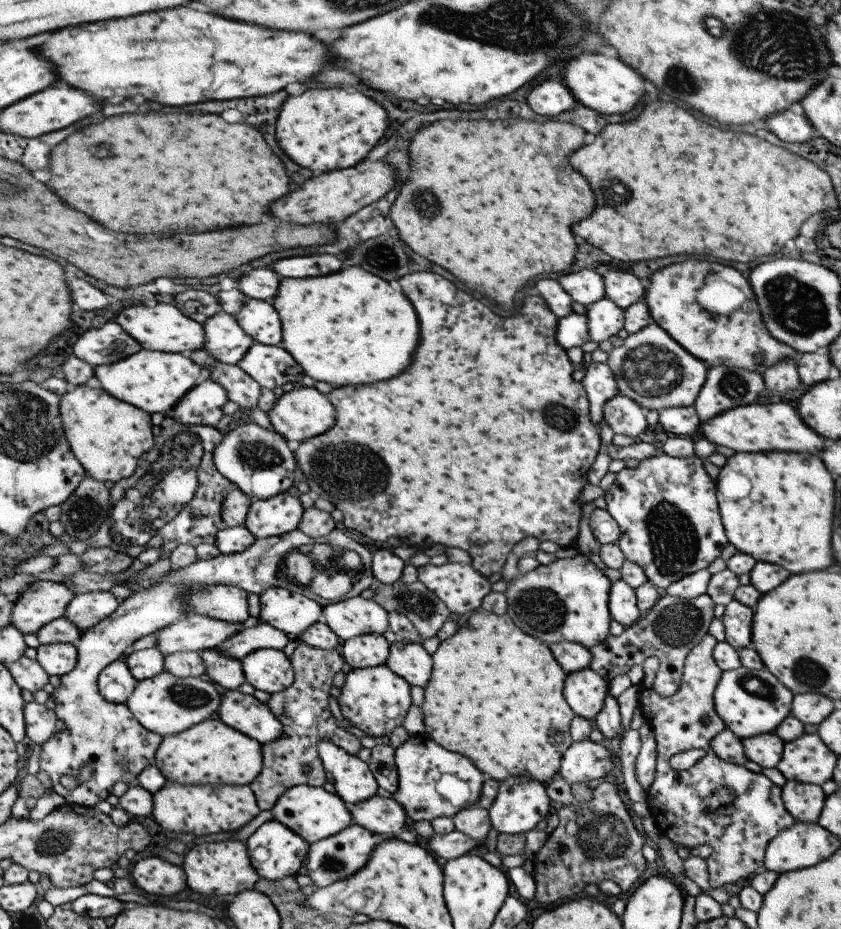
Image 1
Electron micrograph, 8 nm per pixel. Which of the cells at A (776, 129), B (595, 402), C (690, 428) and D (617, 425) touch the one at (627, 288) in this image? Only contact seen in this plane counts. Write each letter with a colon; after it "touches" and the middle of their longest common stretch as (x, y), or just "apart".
A: apart
B: apart
C: apart
D: apart

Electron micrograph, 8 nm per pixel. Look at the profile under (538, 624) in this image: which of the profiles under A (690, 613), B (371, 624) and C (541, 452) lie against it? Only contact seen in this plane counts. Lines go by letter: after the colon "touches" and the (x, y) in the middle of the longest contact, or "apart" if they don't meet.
A: touches (599, 642)
B: apart
C: touches (514, 545)

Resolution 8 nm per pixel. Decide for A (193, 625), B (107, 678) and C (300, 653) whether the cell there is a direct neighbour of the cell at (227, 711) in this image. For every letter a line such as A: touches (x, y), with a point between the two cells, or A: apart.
A: apart
B: apart
C: touches (279, 720)

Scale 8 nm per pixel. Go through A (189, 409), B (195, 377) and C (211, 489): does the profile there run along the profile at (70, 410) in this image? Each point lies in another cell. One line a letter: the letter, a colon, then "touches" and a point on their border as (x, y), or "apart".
A: apart
B: touches (125, 401)
C: touches (138, 462)

